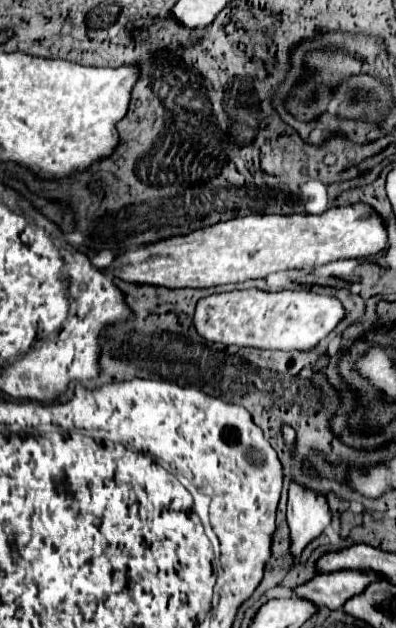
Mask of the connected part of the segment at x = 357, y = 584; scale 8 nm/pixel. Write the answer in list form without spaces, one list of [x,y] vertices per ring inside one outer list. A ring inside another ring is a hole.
[[[336,571],[326,575],[316,575],[314,579],[294,587],[298,599],[306,599],[314,605],[326,605],[330,609],[340,609],[352,595],[364,591],[372,581],[380,579],[378,575],[364,575],[360,571]]]

